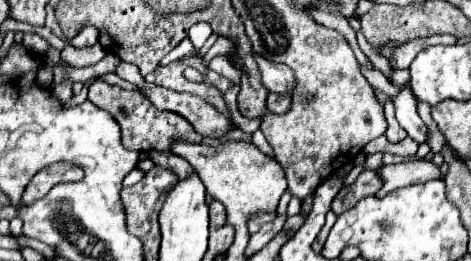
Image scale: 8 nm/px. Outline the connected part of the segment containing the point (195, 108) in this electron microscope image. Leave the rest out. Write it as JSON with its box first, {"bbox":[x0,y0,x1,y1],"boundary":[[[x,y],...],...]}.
{"bbox":[116,62,232,138],"boundary":[[[120,62],[116,66],[116,74],[122,80],[134,84],[148,100],[152,100],[152,104],[158,110],[170,110],[184,116],[194,126],[194,130],[200,132],[202,136],[220,138],[224,132],[232,128],[230,120],[226,120],[214,106],[206,104],[202,98],[192,94],[180,94],[162,86],[154,86],[142,78],[142,74],[134,64]]]}

